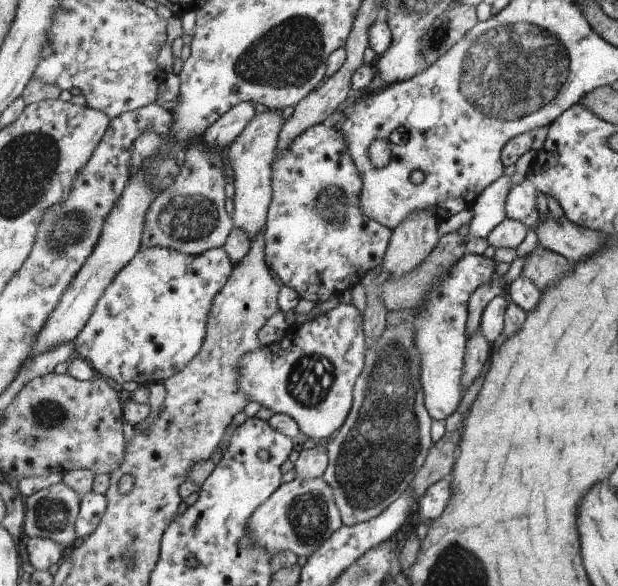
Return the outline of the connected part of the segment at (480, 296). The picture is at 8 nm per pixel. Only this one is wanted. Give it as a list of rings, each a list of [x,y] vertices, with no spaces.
[[[494,276],[490,283],[483,284],[478,291],[472,295],[469,304],[469,319],[467,322],[468,337],[473,337],[481,330],[481,320],[487,304],[504,290],[504,284],[507,284],[503,276]]]

